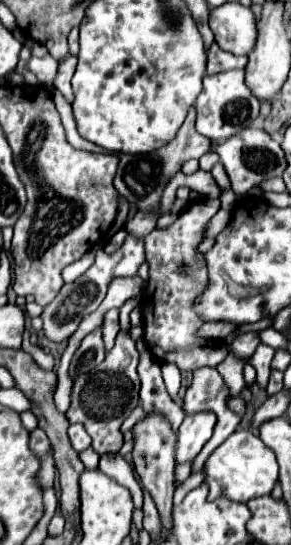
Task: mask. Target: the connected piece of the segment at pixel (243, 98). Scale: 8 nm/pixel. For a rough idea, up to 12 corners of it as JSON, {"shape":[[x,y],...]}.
{"shape":[[245,70],[203,78],[197,132],[213,142],[253,126]]}

